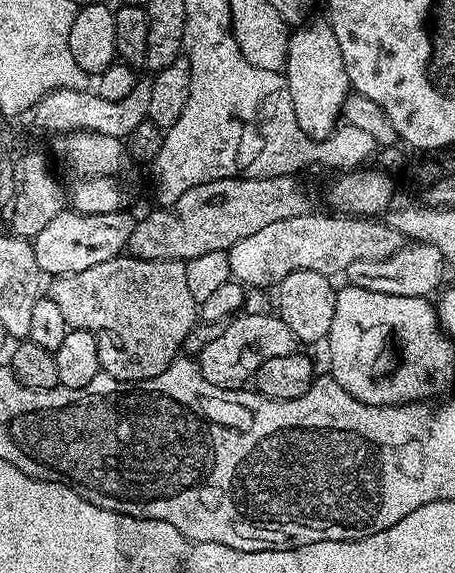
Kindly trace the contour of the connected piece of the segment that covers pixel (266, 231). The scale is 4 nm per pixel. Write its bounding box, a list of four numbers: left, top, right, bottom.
[226,212,404,288]

